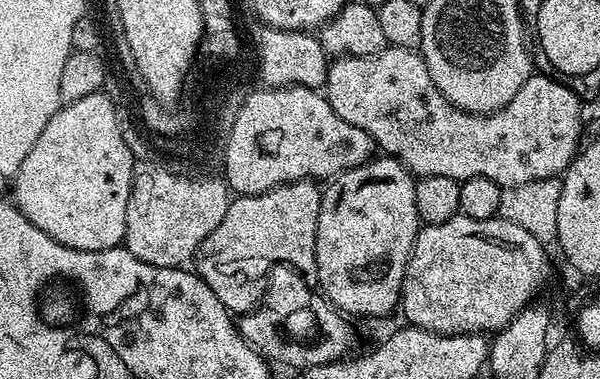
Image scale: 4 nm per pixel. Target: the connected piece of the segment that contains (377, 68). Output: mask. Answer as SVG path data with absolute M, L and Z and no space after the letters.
M387 46L372 56L331 61L326 72L324 93L340 120L356 128L364 128L383 155L397 158L418 178L448 176L461 180L488 176L488 180L496 180L496 184L505 188L528 184L528 180L557 178L565 174L580 150L578 141L582 138L583 103L557 77L537 72L531 73L520 92L516 92L504 108L490 114L470 114L459 106L453 106L442 95L440 88L436 88L421 53Z

